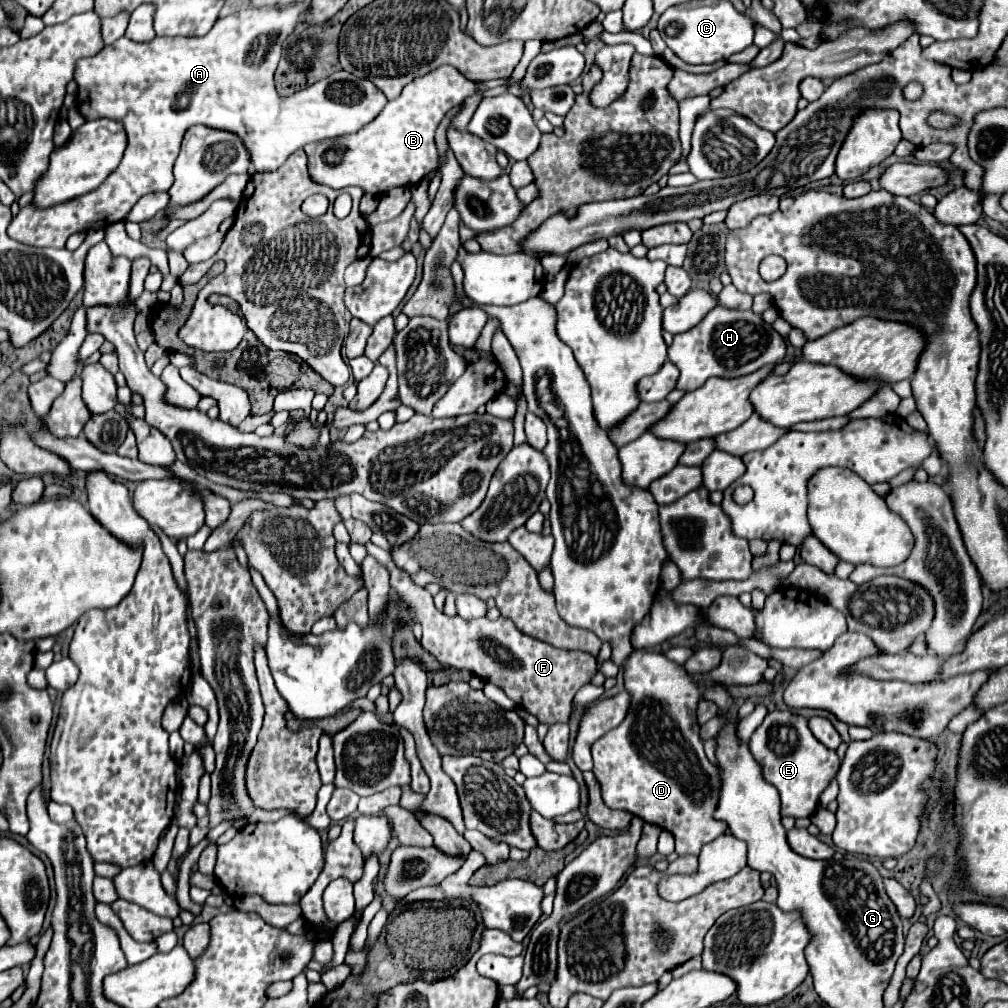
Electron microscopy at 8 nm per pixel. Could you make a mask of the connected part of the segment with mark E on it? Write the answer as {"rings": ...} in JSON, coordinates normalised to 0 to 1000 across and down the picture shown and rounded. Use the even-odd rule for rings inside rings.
{"rings":[[[782,704],[764,706],[746,728],[742,740],[750,756],[754,756],[756,760],[758,774],[764,776],[774,788],[776,810],[786,810],[786,812],[806,810],[808,804],[812,802],[813,788],[829,770],[833,754],[827,744],[817,744],[817,740],[810,736],[808,728],[804,728],[800,712],[790,710]]]}

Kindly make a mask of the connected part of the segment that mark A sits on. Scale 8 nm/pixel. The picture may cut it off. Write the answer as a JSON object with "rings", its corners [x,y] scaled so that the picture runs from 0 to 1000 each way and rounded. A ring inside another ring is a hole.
{"rings":[[[308,2],[272,8],[248,6],[224,18],[218,18],[214,26],[198,38],[155,36],[149,42],[131,42],[127,38],[119,38],[111,46],[105,46],[99,54],[81,58],[75,63],[73,73],[73,79],[77,81],[77,109],[85,119],[107,115],[117,117],[123,123],[127,133],[127,147],[123,151],[123,157],[117,169],[113,169],[109,177],[93,190],[48,206],[38,206],[34,202],[20,206],[18,214],[14,214],[8,224],[8,232],[28,244],[63,246],[67,234],[73,230],[107,226],[109,222],[119,220],[141,194],[155,188],[166,190],[169,188],[173,181],[171,169],[183,131],[192,123],[202,123],[236,133],[244,143],[253,168],[256,171],[271,171],[296,147],[302,147],[304,143],[313,139],[355,131],[359,125],[369,121],[369,115],[375,115],[385,99],[367,79],[357,79],[343,69],[335,69],[323,79],[315,79],[308,87],[302,87],[288,97],[276,95],[272,87],[272,72],[280,55],[280,42],[294,30],[298,22],[302,22],[302,14],[306,12],[306,8]]]}

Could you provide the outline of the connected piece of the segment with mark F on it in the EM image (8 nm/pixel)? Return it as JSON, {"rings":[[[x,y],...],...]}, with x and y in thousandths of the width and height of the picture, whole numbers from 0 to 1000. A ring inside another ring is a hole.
{"rings":[[[365,538],[363,544],[367,552],[375,554],[375,558],[381,558],[381,562],[385,562],[387,583],[401,597],[407,599],[409,607],[419,619],[421,645],[427,647],[438,661],[464,665],[476,671],[480,677],[492,679],[502,687],[506,694],[510,694],[514,700],[518,700],[520,704],[524,704],[544,720],[552,716],[563,716],[571,687],[579,679],[583,679],[591,669],[591,653],[587,653],[585,649],[571,649],[569,645],[567,647],[552,645],[542,637],[518,629],[508,615],[498,611],[490,617],[484,613],[474,613],[474,615],[458,615],[456,611],[446,613],[433,605],[429,591],[423,583],[409,579],[405,569],[393,563],[393,560],[387,554],[387,548],[375,544],[369,538]]]}

